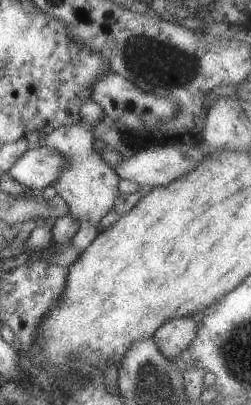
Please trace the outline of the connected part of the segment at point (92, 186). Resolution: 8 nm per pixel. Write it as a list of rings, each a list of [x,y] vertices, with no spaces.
[[[88,101],[79,106],[78,114],[81,119],[79,124],[59,126],[59,128],[47,132],[42,139],[45,148],[55,150],[65,158],[65,168],[59,172],[57,180],[53,182],[53,188],[57,195],[67,202],[68,214],[71,214],[79,224],[76,232],[67,242],[81,251],[95,240],[95,236],[98,236],[100,231],[97,229],[97,224],[110,211],[110,206],[113,206],[113,200],[117,198],[119,192],[115,172],[104,162],[101,154],[92,147],[91,125],[103,121],[104,110],[99,107],[99,104]]]

